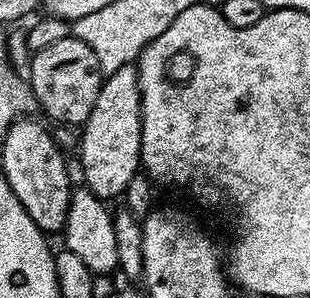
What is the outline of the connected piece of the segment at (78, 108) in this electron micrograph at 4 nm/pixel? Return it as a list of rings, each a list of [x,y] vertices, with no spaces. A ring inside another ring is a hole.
[[[70,35],[32,54],[31,60],[27,80],[40,112],[45,112],[51,120],[61,125],[84,125],[87,115],[91,115],[91,107],[95,107],[95,98],[99,95],[103,80],[95,51],[91,51],[91,47],[87,47],[87,43],[78,37]]]

